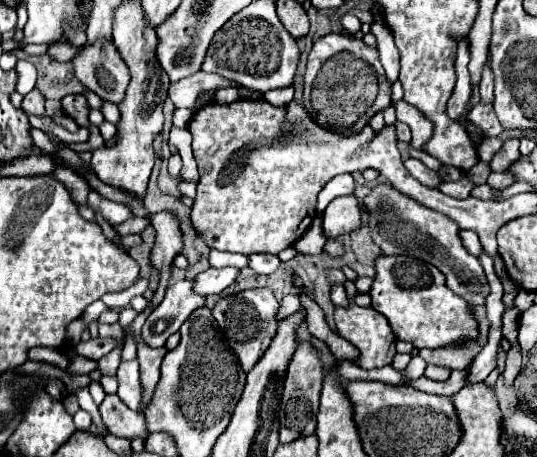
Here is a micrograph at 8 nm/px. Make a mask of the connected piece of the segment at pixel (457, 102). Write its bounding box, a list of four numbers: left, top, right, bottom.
[447,39,471,120]

